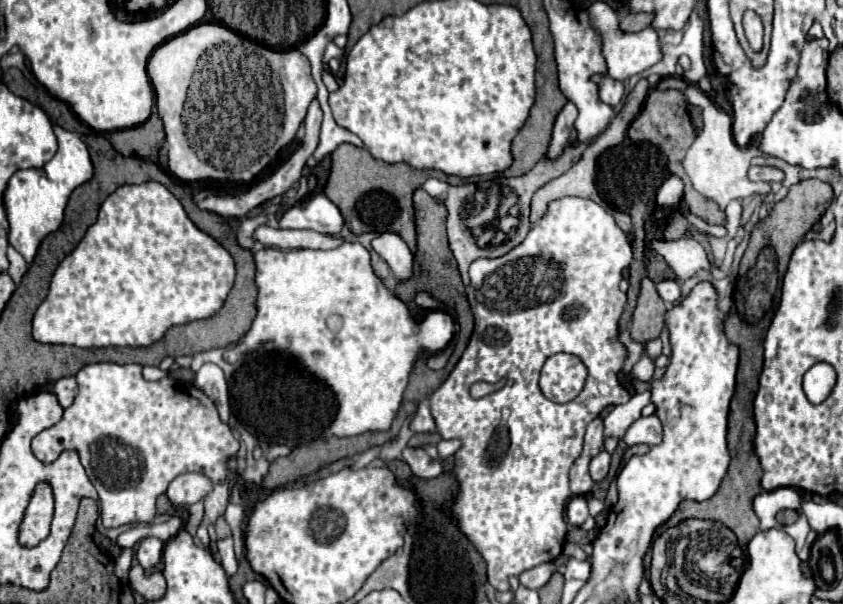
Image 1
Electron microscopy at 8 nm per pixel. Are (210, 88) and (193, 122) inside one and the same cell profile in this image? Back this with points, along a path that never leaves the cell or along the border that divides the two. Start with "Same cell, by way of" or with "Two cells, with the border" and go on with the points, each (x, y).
Same cell, by way of (207, 115)

